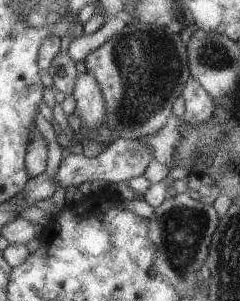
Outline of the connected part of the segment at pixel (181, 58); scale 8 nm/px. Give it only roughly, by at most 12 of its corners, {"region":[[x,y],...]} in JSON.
{"region":[[136,21],[84,57],[113,137],[156,134],[184,35]]}

